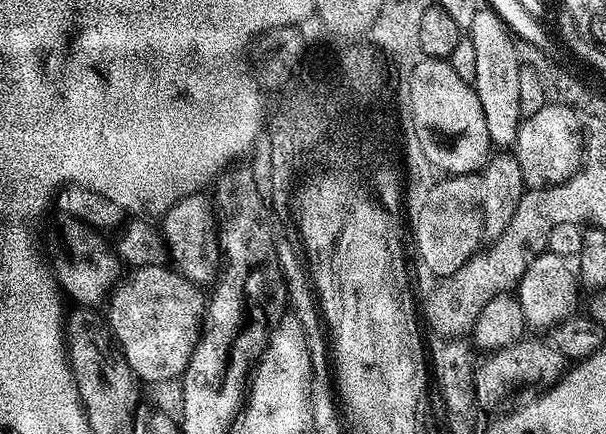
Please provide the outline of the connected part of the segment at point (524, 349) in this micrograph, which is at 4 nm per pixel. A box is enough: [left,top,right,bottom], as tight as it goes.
[473,339,567,414]

